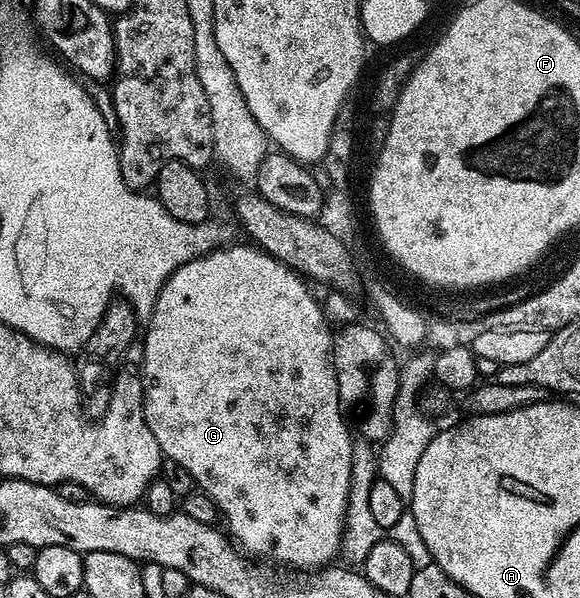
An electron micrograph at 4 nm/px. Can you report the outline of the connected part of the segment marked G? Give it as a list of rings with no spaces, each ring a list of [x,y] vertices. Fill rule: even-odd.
[[[227,243],[212,252],[205,252],[200,258],[181,264],[158,292],[156,306],[144,328],[146,341],[142,344],[140,375],[144,418],[148,422],[148,430],[152,430],[160,446],[163,457],[188,470],[195,485],[217,506],[224,524],[226,520],[225,531],[243,553],[251,557],[263,556],[264,559],[275,560],[278,564],[287,564],[288,567],[294,568],[290,570],[325,568],[333,561],[330,560],[333,556],[339,555],[342,546],[356,443],[351,425],[344,415],[344,405],[338,389],[338,375],[334,369],[332,325],[326,320],[320,300],[310,293],[311,285],[294,269],[251,243],[234,243]]]

